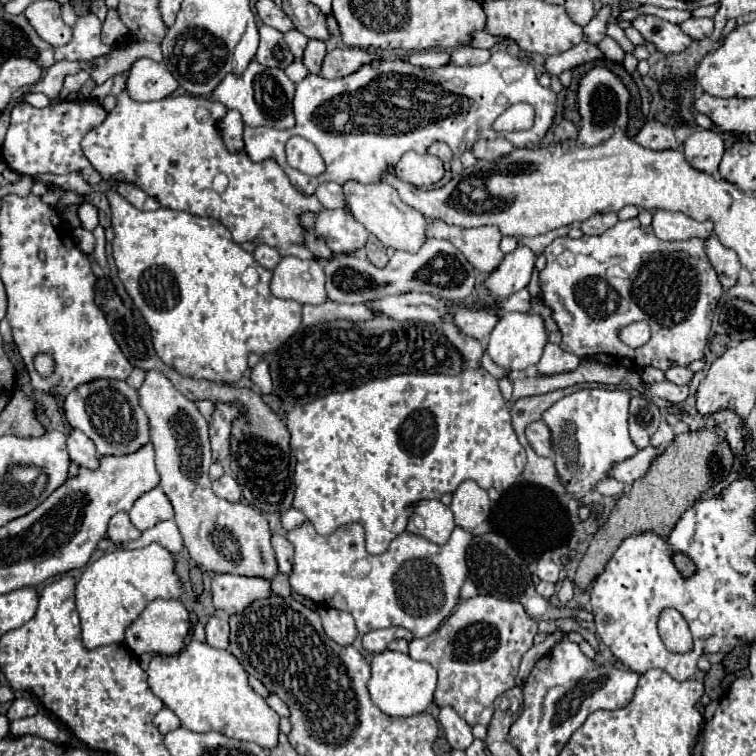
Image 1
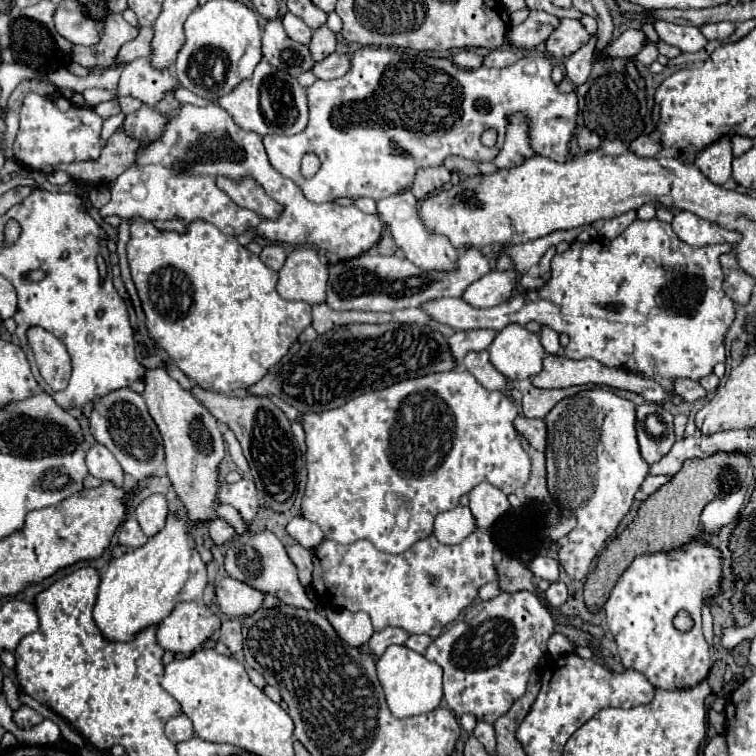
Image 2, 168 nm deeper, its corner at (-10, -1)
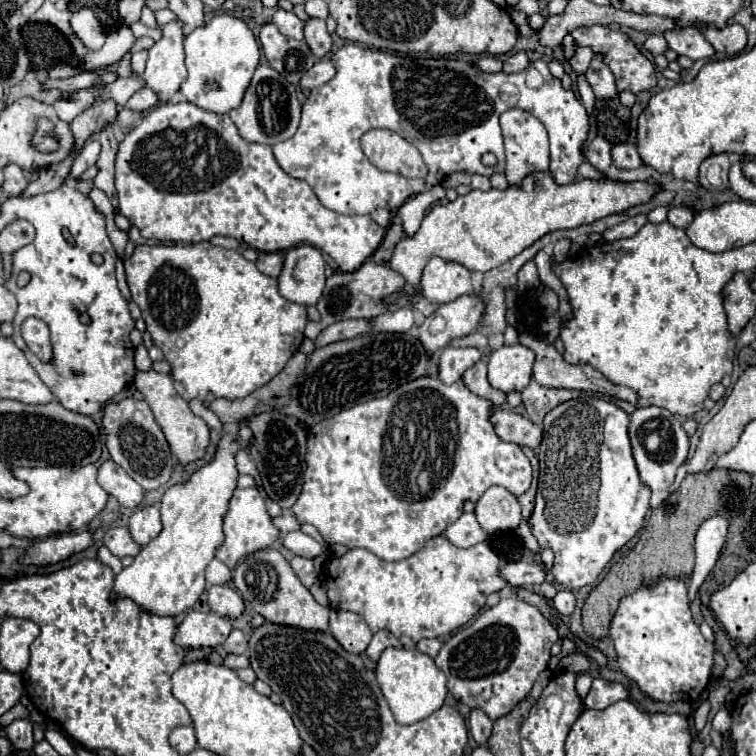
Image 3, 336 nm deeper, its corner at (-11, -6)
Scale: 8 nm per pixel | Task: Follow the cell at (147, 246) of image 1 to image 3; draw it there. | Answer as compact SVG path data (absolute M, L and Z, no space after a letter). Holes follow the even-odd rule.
M199 242L199 244L177 244L177 246L135 246L135 252L129 260L125 260L125 276L127 276L127 284L133 296L133 302L141 308L143 312L143 320L147 324L147 332L153 338L153 344L157 348L163 350L165 360L171 366L171 374L173 374L173 382L177 392L189 402L193 398L199 398L203 404L211 404L217 398L227 398L227 400L235 400L235 398L245 398L251 392L255 392L257 388L265 386L273 376L277 376L283 366L287 364L287 360L299 350L301 342L303 342L303 330L307 324L307 310L301 304L289 302L285 300L279 292L277 292L277 280L271 276L265 276L257 270L257 266L249 260L245 260L239 252L235 250L225 250L219 246L213 246L209 242Z

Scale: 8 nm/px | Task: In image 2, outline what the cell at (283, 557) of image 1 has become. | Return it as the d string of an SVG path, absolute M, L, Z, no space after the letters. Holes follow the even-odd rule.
M294 543L292 547L288 547L288 557L294 561L294 565L298 567L298 579L302 585L310 585L310 575L312 575L312 553L308 549L304 549L302 545Z

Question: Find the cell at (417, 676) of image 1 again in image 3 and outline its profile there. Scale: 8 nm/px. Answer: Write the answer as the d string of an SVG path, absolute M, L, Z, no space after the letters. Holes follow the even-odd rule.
M385 648L375 668L379 688L399 724L415 724L439 710L447 696L447 676L435 666L433 658L419 650Z

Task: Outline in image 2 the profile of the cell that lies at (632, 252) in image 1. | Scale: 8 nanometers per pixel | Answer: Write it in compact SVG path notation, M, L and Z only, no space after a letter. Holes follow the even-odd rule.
M636 219L626 231L622 231L614 239L608 241L598 239L592 243L580 243L580 241L570 243L570 247L564 253L554 255L552 277L540 289L528 289L526 293L518 293L510 301L490 309L470 307L470 303L466 303L464 299L446 297L422 303L422 311L432 321L448 325L456 331L484 329L484 327L500 331L508 323L526 325L530 321L538 321L570 337L570 345L564 349L566 357L570 359L594 357L606 367L620 367L634 371L642 377L658 381L668 391L672 391L674 377L700 379L704 375L710 375L718 361L726 359L724 335L730 323L734 321L734 301L722 289L722 267L718 263L718 257L728 251L732 251L728 243L690 247L676 237L670 223L662 223L658 219L650 221ZM658 253L670 253L662 269L656 267Z

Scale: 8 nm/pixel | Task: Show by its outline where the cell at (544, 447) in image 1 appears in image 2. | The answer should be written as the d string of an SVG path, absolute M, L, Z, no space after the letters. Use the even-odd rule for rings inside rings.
M516 417L514 421L516 429L530 441L530 445L538 451L546 449L546 423L542 419L526 419L526 417Z

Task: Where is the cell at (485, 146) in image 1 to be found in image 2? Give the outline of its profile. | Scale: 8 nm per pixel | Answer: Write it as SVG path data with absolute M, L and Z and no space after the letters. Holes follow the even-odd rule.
M514 115L514 123L510 123L506 141L500 149L500 153L494 157L494 165L500 169L516 167L518 163L524 163L528 157L532 157L534 151L528 145L528 125L524 115Z

